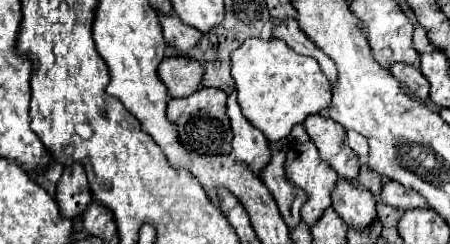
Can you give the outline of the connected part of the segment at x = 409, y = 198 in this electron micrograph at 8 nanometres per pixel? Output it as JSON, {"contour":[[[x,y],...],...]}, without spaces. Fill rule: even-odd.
{"contour":[[[389,182],[383,184],[383,192],[381,198],[385,204],[393,206],[393,208],[401,208],[401,210],[413,210],[413,208],[429,208],[429,204],[425,202],[425,198],[421,198],[421,194],[397,184],[397,182]]]}

